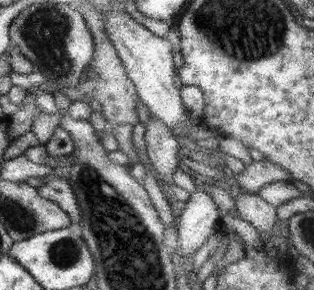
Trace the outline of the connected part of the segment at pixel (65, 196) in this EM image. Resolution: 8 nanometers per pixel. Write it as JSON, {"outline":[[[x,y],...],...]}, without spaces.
{"outline":[[[50,177],[36,187],[38,195],[52,201],[70,218],[72,226],[79,225],[79,211],[76,205],[76,196],[65,178]]]}

